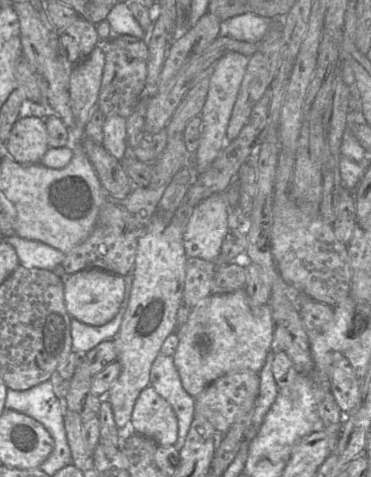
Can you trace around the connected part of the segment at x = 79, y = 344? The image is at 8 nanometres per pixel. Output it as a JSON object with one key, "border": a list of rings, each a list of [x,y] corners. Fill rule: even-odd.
{"border":[[[133,270],[126,276],[125,294],[123,302],[116,316],[103,326],[91,326],[72,318],[70,322],[72,351],[76,353],[86,354],[99,343],[114,339],[120,330],[126,308],[128,306],[131,287],[133,283]]]}

